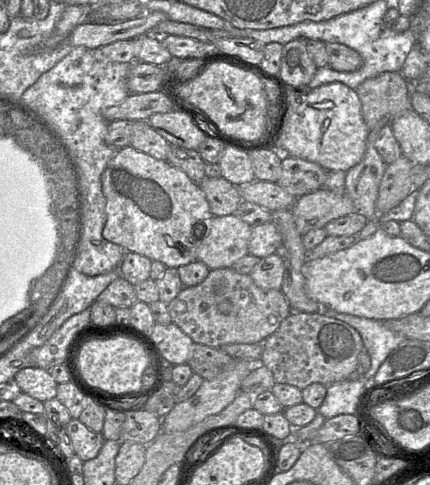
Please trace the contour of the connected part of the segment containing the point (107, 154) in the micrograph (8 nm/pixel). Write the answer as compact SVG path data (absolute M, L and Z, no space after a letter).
M73 47L69 54L42 74L17 101L38 117L59 138L74 164L81 200L82 234L73 268L87 276L97 276L119 270L119 265L126 254L123 247L107 241L102 235L106 222L106 198L102 191L101 175L117 151L105 142L109 123L104 119L102 113L106 108L122 102L130 95L127 88L127 77L132 64L133 62L119 63L106 60L101 54L101 48Z

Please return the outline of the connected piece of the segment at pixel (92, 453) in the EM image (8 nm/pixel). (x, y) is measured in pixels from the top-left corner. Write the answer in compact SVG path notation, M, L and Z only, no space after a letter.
M72 418L65 430L71 440L74 454L83 462L95 458L105 442L102 433L92 431L78 418Z

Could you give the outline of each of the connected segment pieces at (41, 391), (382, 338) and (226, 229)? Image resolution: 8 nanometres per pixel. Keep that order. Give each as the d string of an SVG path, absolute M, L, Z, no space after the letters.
M26 367L16 373L14 380L22 393L41 402L56 397L58 384L49 370L40 367Z
M321 306L316 313L347 323L356 329L362 338L364 348L370 356L370 368L364 375L357 375L355 370L348 379L373 379L391 351L406 339L403 335L385 327L382 321L339 313L325 306Z
M234 214L213 216L209 221L208 235L197 247L197 260L210 270L231 268L249 254L252 228Z

